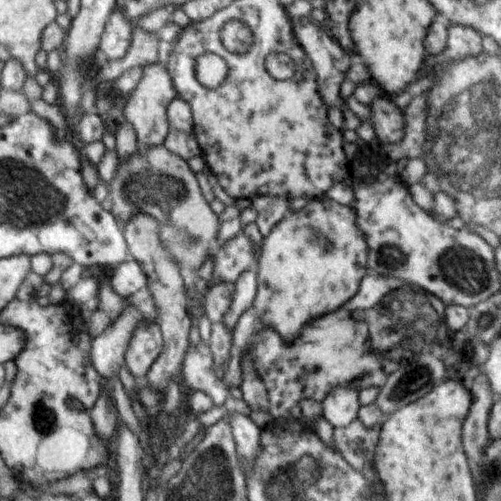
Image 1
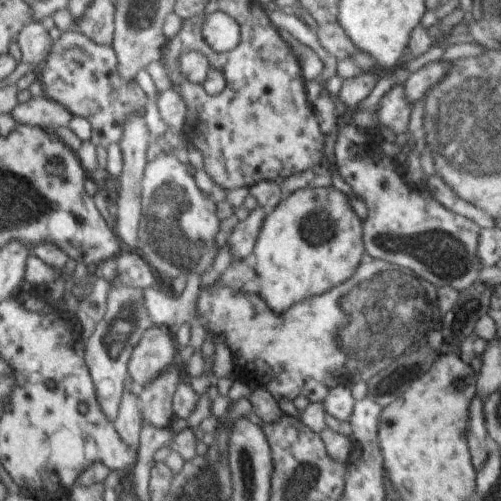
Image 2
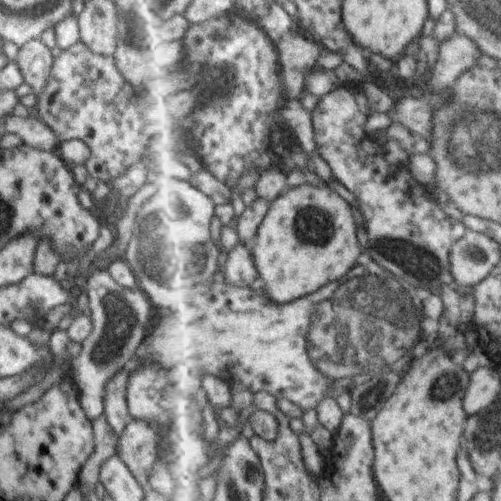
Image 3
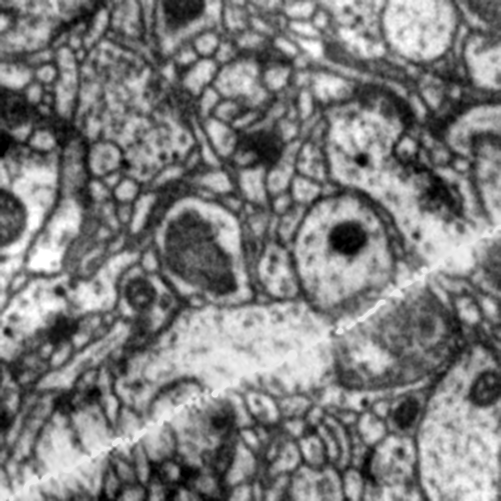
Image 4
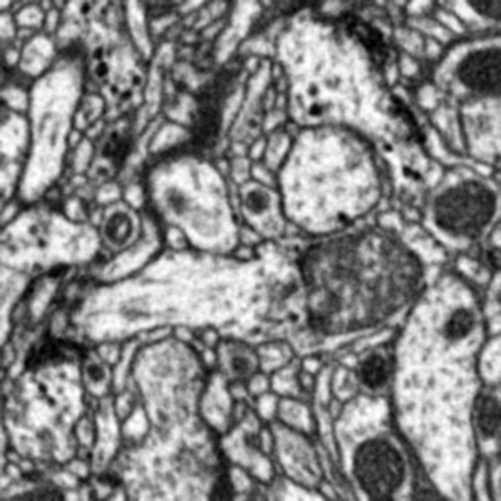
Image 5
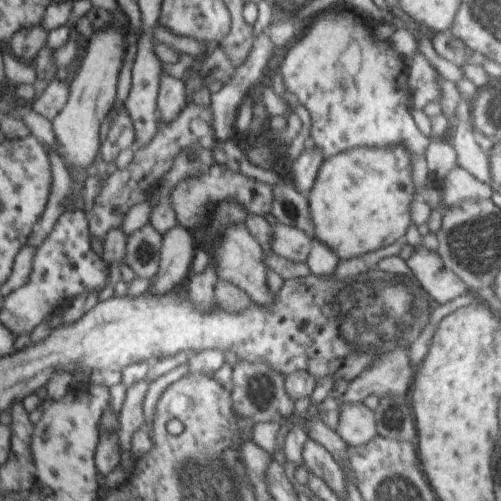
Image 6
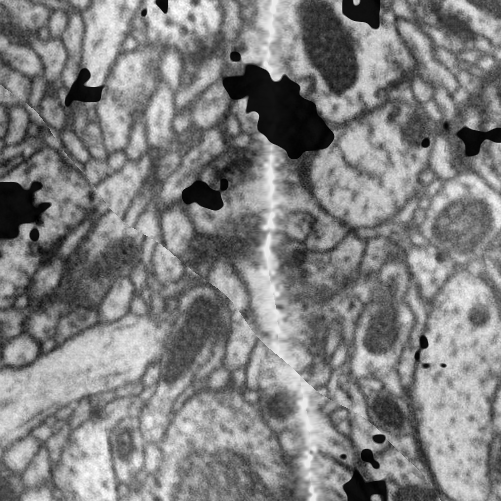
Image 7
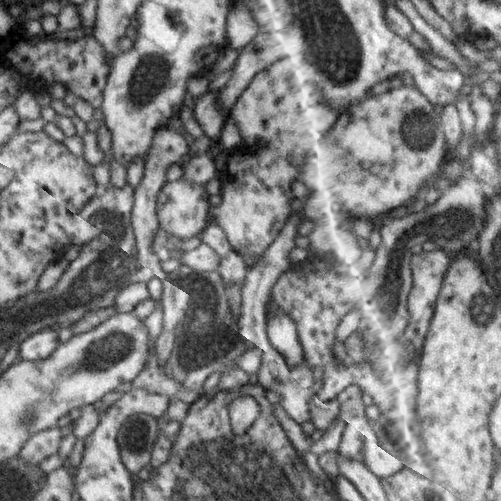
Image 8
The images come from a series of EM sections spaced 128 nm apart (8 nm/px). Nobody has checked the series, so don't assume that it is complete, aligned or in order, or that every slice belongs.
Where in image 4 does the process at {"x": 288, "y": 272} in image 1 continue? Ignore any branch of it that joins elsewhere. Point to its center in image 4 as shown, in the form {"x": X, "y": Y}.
{"x": 343, "y": 249}

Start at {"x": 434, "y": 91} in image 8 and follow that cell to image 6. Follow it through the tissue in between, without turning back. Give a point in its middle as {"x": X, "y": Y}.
{"x": 356, "y": 88}

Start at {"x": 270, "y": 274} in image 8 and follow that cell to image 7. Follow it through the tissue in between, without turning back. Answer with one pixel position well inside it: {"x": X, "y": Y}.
{"x": 285, "y": 386}

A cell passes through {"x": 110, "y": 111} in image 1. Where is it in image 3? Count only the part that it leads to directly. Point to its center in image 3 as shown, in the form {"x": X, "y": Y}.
{"x": 88, "y": 98}

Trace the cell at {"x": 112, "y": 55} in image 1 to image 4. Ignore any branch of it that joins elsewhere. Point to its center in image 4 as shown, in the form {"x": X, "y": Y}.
{"x": 127, "y": 19}

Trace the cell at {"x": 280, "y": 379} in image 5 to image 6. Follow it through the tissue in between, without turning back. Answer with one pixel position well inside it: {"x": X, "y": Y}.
{"x": 316, "y": 429}

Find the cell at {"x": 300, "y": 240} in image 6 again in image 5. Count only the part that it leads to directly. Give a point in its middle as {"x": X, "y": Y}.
{"x": 261, "y": 209}

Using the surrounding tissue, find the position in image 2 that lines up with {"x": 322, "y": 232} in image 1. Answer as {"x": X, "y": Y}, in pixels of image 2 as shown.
{"x": 309, "y": 223}

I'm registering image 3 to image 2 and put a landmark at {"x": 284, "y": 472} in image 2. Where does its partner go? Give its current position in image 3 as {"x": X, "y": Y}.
{"x": 265, "y": 478}

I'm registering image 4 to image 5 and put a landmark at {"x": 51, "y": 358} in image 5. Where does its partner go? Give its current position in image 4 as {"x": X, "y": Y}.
{"x": 73, "y": 410}

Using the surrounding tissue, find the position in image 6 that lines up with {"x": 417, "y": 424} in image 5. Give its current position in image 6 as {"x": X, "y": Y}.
{"x": 432, "y": 461}

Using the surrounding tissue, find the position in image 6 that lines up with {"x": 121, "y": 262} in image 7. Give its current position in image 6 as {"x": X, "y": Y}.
{"x": 110, "y": 244}

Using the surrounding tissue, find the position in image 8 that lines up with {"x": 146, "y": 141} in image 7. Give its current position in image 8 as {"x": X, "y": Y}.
{"x": 145, "y": 143}

